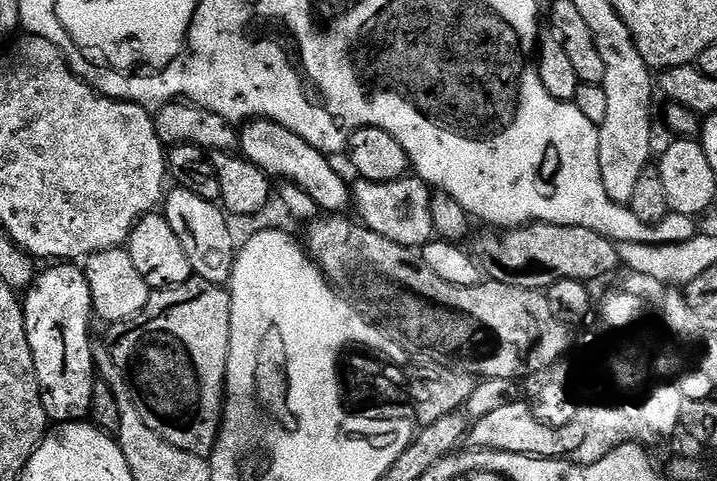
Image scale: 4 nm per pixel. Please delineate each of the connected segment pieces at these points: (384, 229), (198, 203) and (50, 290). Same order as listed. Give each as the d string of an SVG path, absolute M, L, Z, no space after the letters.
M405 174L390 182L357 179L355 183L351 189L355 215L367 228L374 230L374 234L382 234L382 238L390 238L390 242L398 242L398 246L415 249L433 239L430 214L433 189L419 175Z
M172 186L163 197L162 214L166 222L170 222L174 234L178 234L178 242L182 242L186 258L190 258L193 273L206 282L227 285L232 279L238 244L237 241L232 241L232 232L228 229L230 220L223 207L217 201L198 198L198 194L191 190Z
M56 262L39 273L23 297L26 342L34 354L34 370L38 374L42 406L49 421L57 425L84 422L92 415L90 402L98 382L96 364L92 360L92 324L94 313L90 286L83 267L72 262Z

